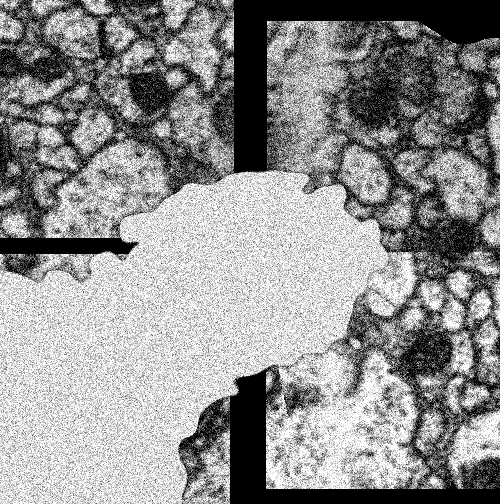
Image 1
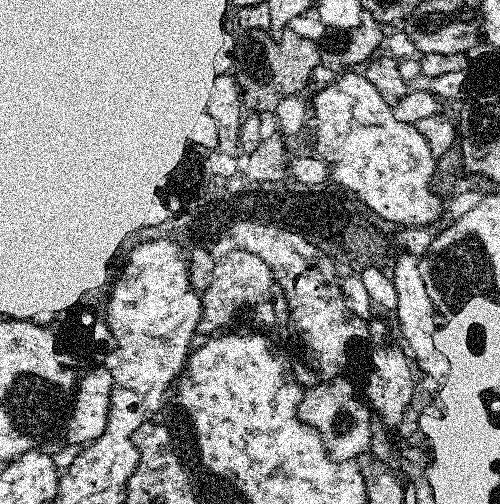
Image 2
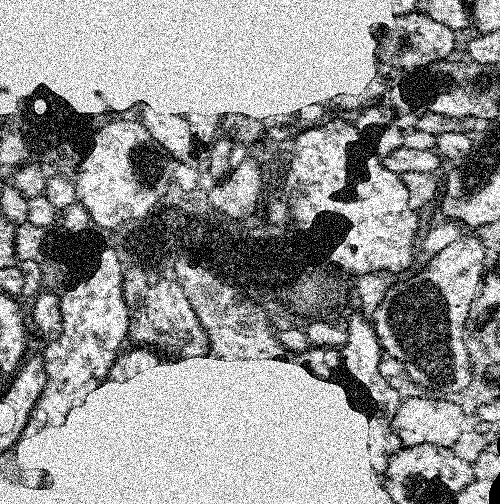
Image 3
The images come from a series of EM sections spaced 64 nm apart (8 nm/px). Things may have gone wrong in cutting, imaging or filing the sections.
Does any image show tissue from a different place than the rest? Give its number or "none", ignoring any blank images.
none

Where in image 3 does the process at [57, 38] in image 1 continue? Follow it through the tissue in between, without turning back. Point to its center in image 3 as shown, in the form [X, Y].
[413, 42]

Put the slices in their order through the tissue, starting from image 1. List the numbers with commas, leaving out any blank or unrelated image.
1, 3, 2

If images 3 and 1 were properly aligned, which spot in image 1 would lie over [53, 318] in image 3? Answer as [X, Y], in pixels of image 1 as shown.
[423, 431]

